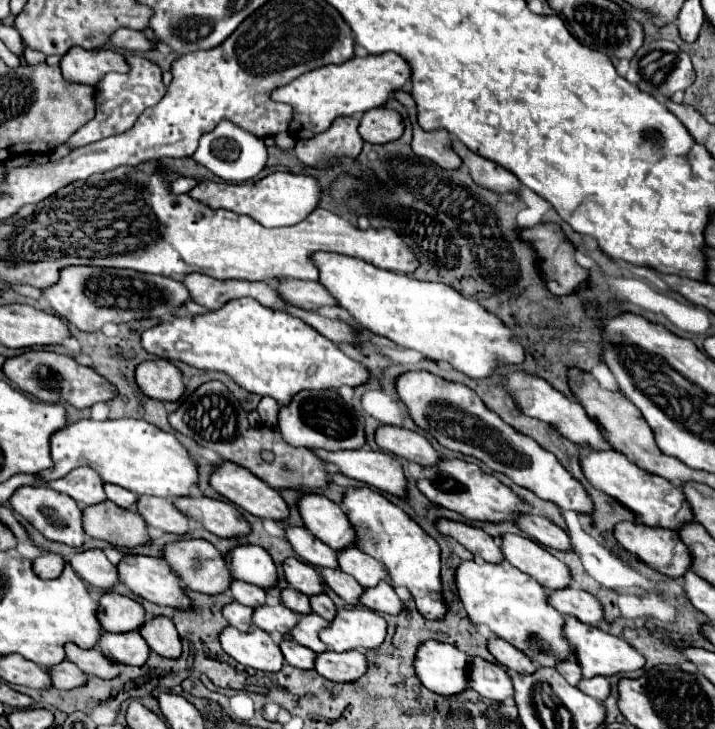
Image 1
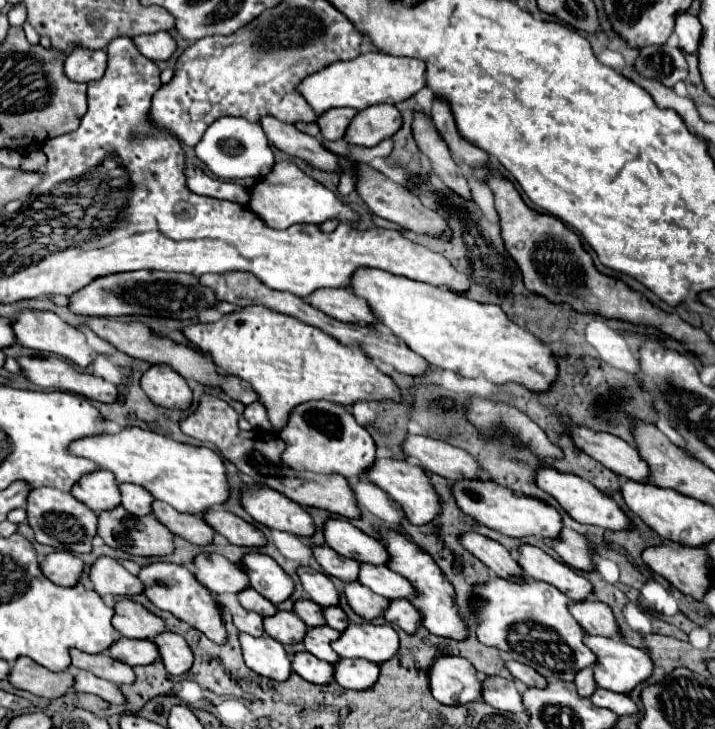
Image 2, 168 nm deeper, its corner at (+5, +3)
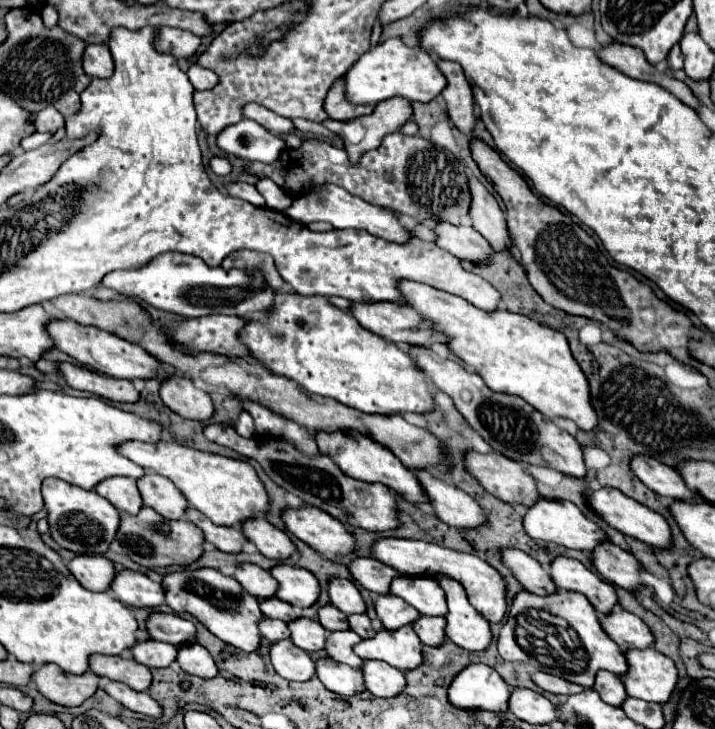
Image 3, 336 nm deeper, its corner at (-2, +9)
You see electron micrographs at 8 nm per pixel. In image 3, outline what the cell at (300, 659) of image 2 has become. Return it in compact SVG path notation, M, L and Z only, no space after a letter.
M331 657L317 659L315 667L317 667L317 677L321 679L321 683L337 695L349 697L349 695L355 695L365 689L363 675L359 669L341 665L341 663L333 661Z

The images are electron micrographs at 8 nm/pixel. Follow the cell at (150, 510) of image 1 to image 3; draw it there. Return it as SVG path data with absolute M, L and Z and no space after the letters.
M187 507L183 517L187 521L195 523L203 531L205 541L213 543L217 549L227 551L227 553L239 553L241 551L241 545L245 541L241 529L237 529L237 527L225 527L225 525L215 525L213 521L209 521L207 517L203 517L203 513L199 513L193 507Z

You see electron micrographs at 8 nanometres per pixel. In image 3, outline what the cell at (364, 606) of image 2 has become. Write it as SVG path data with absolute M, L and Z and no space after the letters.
M385 593L385 595L377 595L377 599L373 601L377 617L381 619L381 623L387 629L399 629L403 625L413 623L419 617L419 611L415 611L411 605L407 605L401 597Z

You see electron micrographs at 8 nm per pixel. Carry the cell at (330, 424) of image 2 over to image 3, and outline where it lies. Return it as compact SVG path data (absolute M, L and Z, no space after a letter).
M317 431L315 441L319 445L319 451L331 457L345 475L359 481L367 481L367 483L383 483L389 489L401 493L411 503L427 501L427 495L421 483L417 481L417 477L413 475L413 471L409 471L401 461L397 461L397 457L385 445L375 443L371 437L363 433L355 433L355 431L331 431L331 433Z

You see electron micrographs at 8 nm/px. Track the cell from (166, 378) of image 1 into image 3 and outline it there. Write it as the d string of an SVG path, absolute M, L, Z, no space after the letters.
M173 373L171 377L161 381L159 395L163 403L185 419L199 419L205 421L213 415L213 403L209 393L197 389L193 381L185 375Z

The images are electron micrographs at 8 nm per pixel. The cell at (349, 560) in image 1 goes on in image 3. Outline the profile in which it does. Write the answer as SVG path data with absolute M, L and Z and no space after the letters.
M399 575L391 581L391 593L405 599L421 615L445 615L445 593L439 583L431 577L409 577Z

